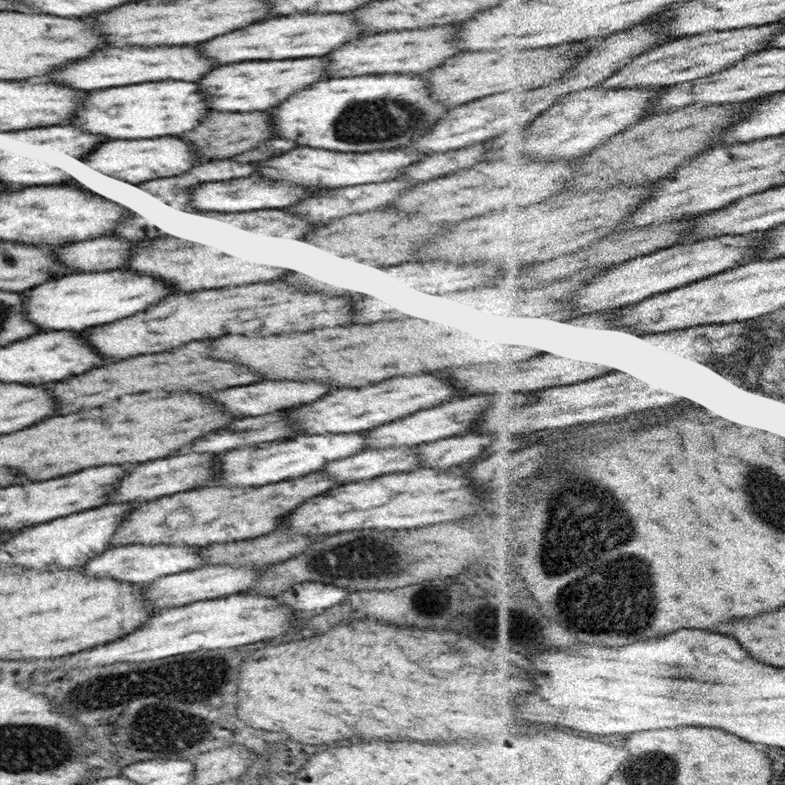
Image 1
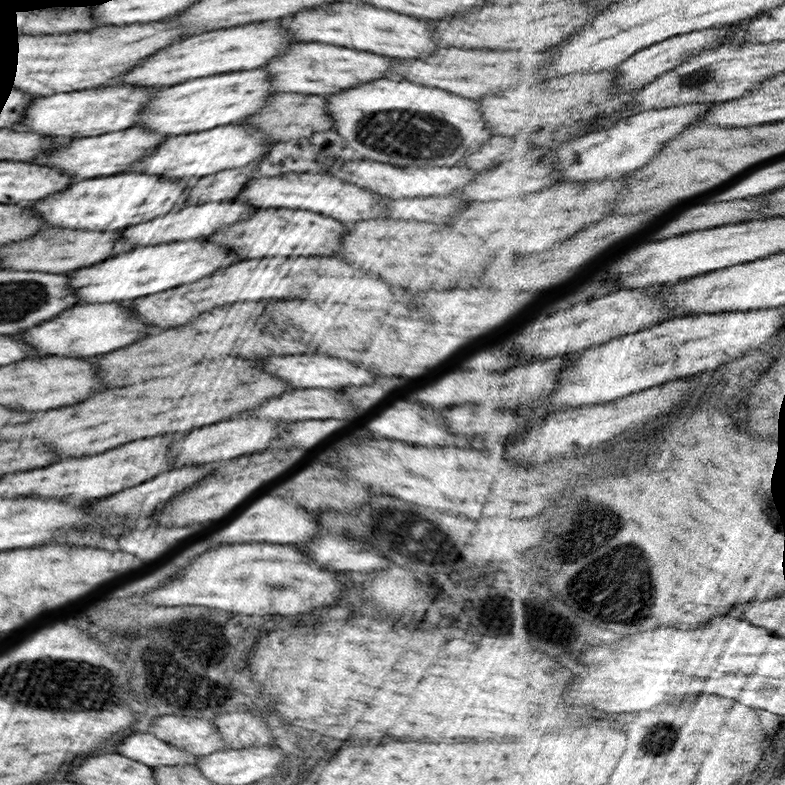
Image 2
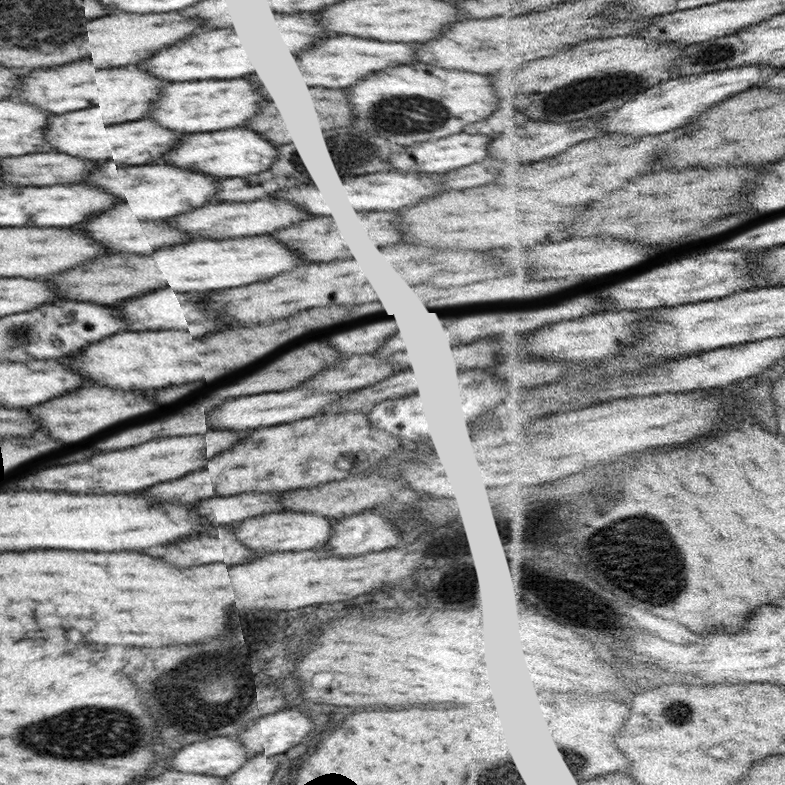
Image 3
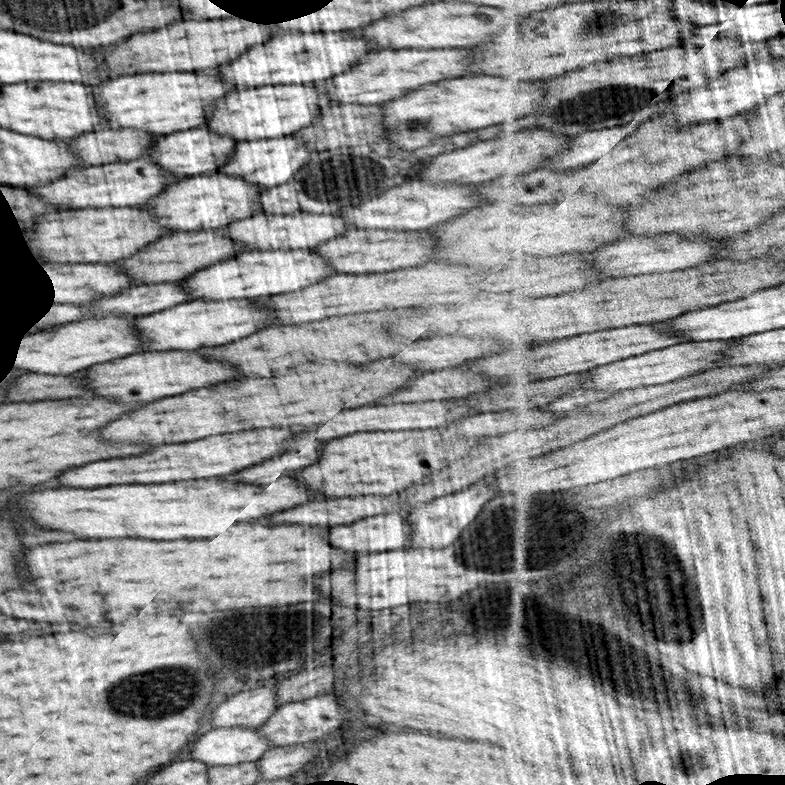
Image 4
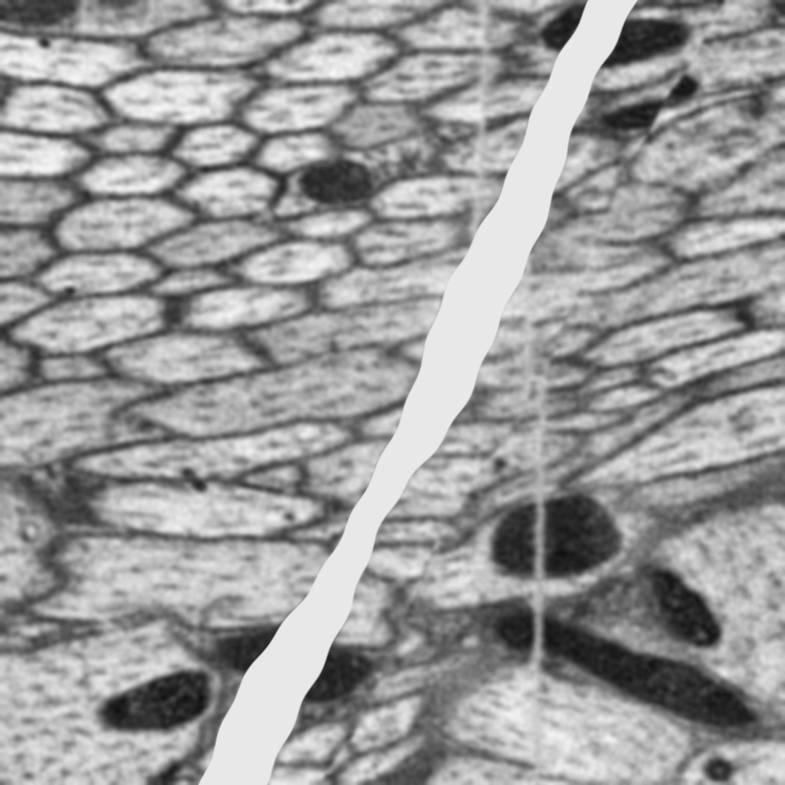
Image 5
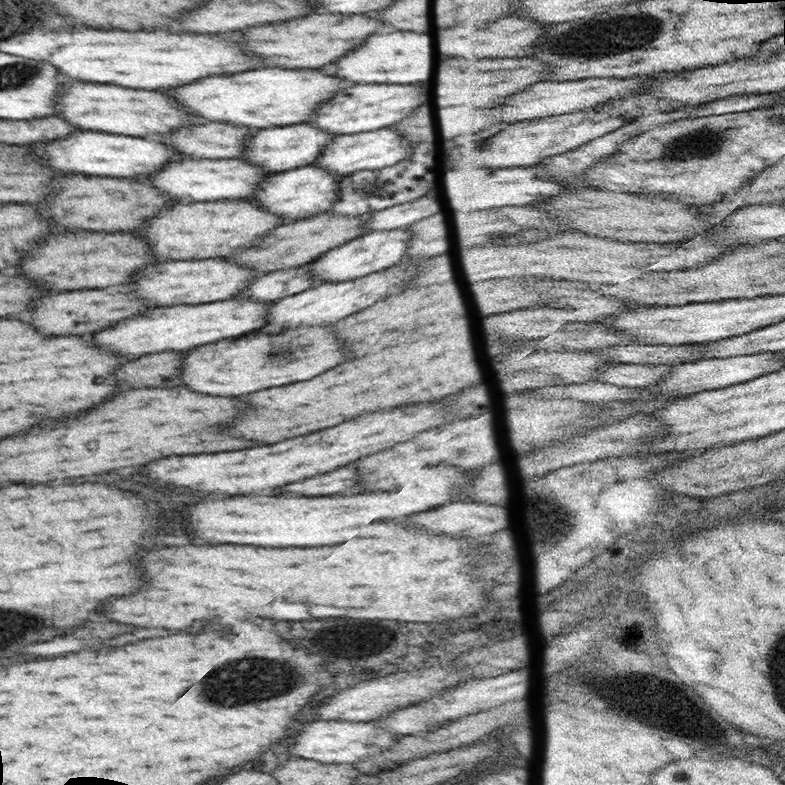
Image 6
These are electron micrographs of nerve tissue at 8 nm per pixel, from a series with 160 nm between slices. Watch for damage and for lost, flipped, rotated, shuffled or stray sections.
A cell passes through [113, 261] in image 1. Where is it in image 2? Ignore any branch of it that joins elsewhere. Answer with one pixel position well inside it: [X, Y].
[190, 223]

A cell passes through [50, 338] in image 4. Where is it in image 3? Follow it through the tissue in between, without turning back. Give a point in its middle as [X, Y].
[13, 385]

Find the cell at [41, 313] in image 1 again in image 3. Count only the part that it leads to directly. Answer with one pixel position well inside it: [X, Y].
[205, 263]

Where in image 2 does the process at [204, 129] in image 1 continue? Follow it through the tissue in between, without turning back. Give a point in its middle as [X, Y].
[285, 117]

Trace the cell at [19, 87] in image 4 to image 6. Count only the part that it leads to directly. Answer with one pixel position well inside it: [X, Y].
[107, 108]

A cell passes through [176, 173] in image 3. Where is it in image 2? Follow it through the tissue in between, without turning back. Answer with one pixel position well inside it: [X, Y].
[102, 203]

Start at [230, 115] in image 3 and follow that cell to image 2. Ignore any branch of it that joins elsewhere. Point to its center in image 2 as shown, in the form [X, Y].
[198, 105]

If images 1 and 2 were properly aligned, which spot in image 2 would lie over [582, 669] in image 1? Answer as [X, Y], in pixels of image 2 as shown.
[591, 651]

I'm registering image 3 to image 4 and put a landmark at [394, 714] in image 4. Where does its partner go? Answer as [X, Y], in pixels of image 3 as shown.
[378, 700]

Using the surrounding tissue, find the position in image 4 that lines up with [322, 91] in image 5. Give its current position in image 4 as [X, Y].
[338, 87]

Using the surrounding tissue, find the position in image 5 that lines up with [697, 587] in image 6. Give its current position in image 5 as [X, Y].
[733, 593]

